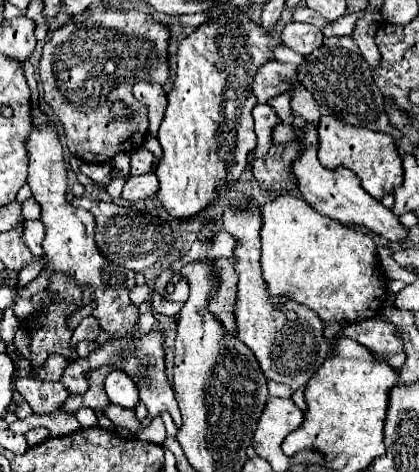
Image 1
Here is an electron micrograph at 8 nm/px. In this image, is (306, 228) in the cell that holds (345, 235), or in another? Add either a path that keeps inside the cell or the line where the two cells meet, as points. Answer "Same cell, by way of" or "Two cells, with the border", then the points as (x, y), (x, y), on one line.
Same cell, by way of (326, 234)

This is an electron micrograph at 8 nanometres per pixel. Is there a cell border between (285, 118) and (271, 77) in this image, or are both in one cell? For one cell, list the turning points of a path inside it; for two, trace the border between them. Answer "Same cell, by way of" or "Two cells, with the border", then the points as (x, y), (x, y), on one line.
Two cells, with the border (267, 103), (267, 101), (270, 98), (275, 98), (276, 96), (279, 96), (280, 94), (289, 91)

